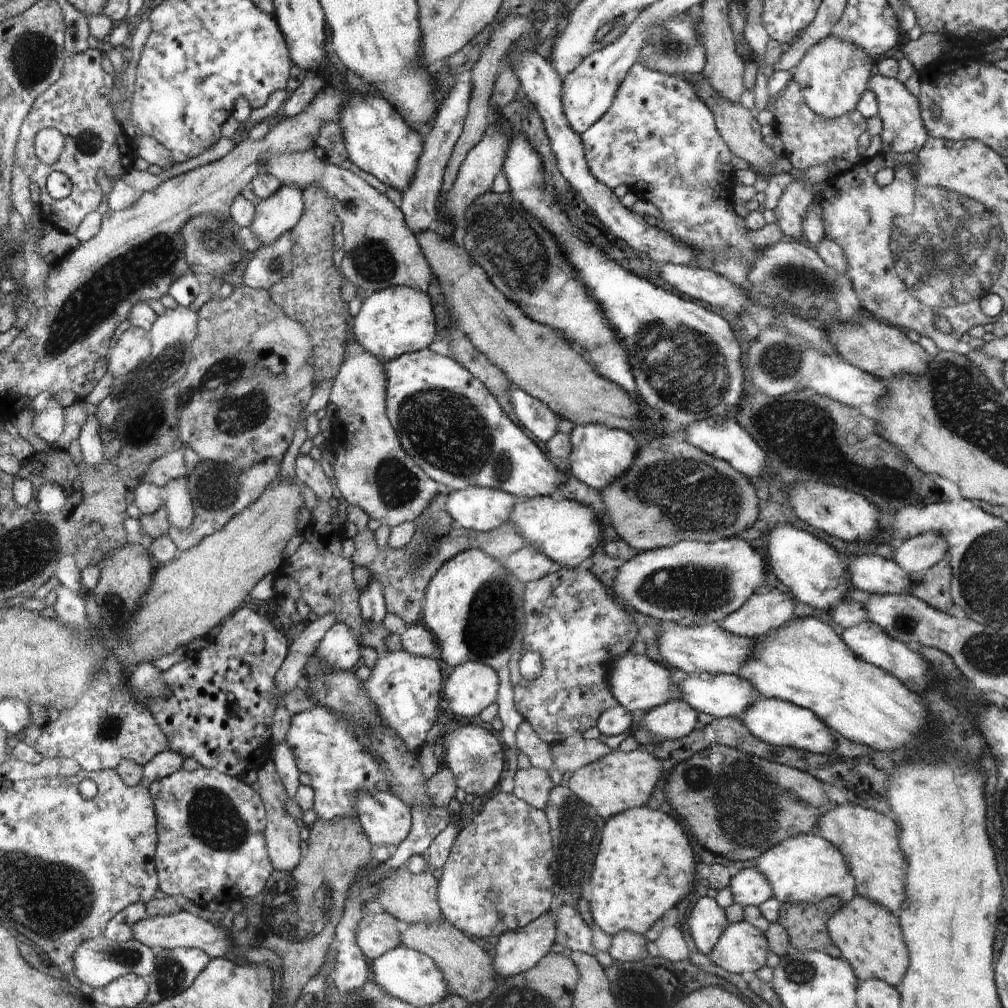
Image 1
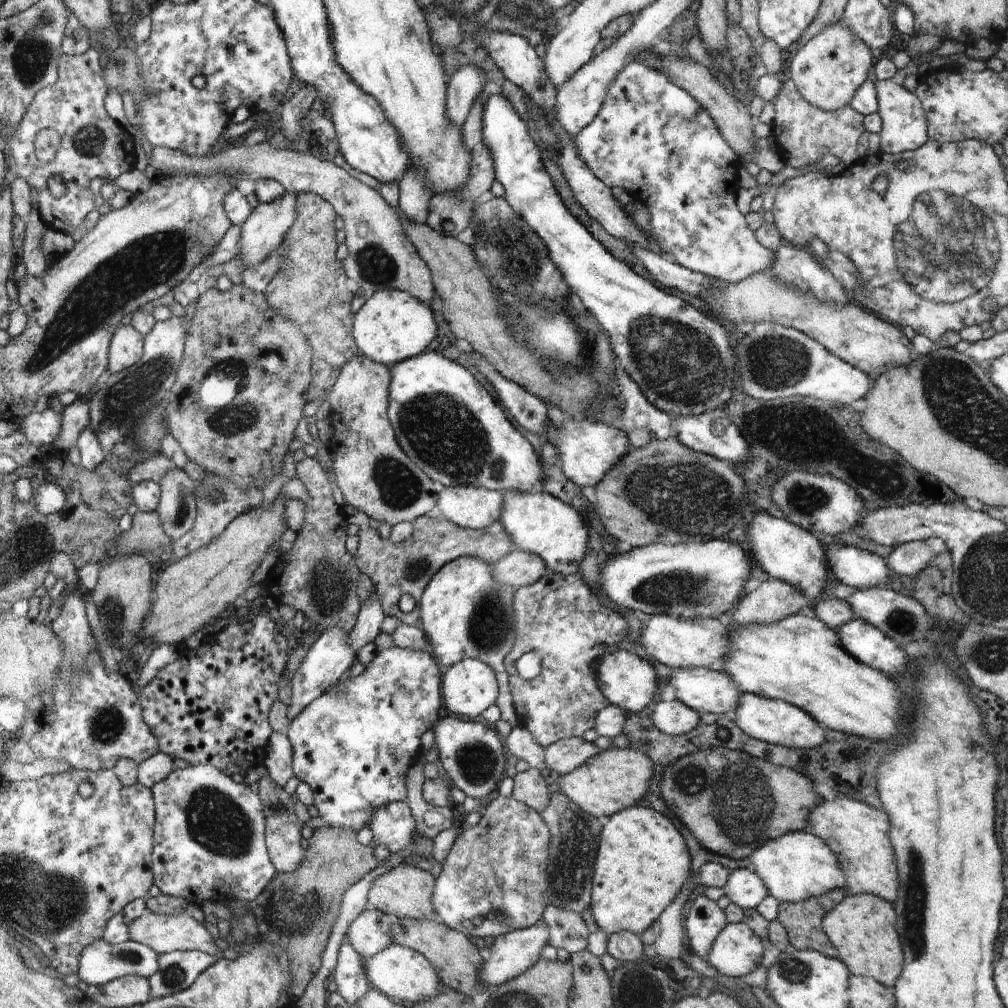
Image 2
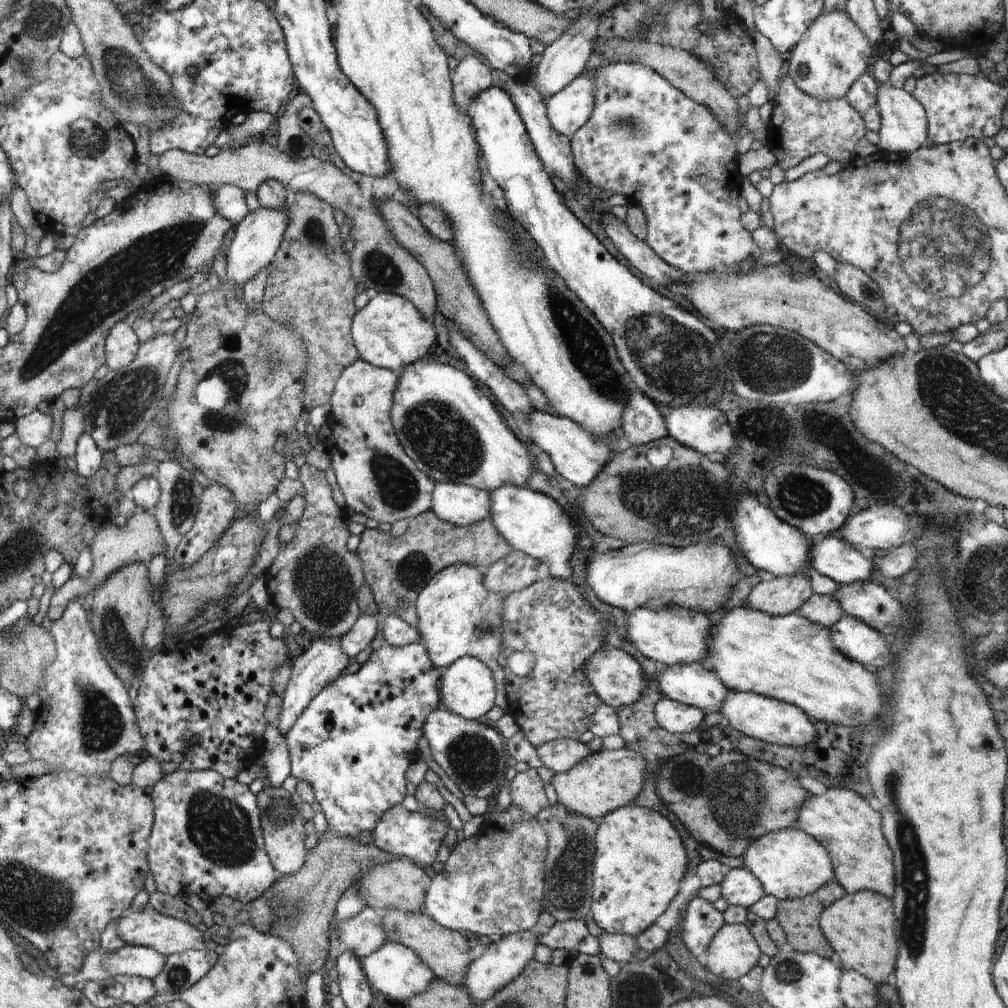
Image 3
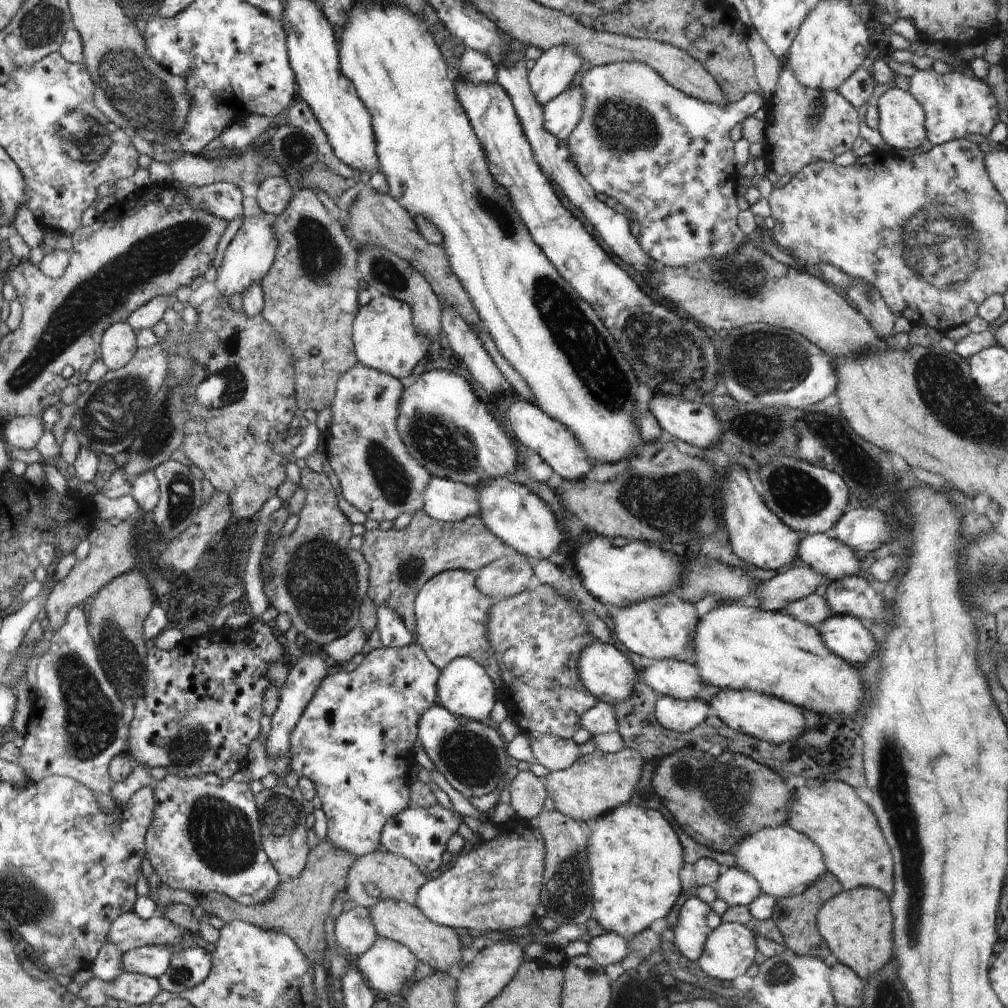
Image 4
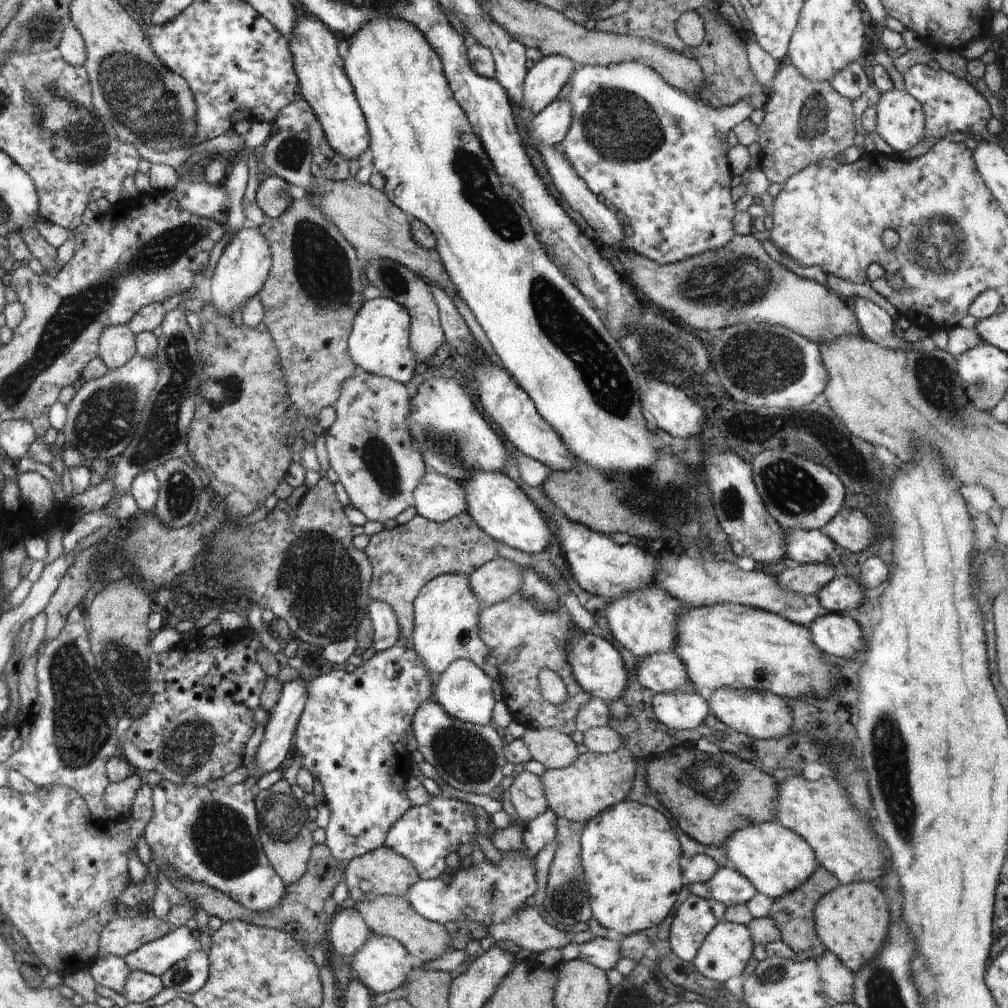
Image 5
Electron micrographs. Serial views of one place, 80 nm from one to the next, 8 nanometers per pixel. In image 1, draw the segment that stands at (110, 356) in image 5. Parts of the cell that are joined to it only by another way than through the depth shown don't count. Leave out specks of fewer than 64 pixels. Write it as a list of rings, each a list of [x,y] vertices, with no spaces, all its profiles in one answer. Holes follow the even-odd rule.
[[[131,326],[120,336],[112,348],[108,368],[113,376],[128,375],[144,363],[152,352],[151,334],[149,331]]]

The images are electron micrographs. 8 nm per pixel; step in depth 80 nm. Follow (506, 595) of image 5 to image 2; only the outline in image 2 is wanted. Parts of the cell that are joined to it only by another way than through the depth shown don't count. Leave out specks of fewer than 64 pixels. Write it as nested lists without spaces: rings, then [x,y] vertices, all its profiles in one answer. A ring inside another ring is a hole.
[[[520,549],[504,556],[493,568],[495,580],[515,589],[534,584],[542,579],[544,574],[551,572],[543,557]]]

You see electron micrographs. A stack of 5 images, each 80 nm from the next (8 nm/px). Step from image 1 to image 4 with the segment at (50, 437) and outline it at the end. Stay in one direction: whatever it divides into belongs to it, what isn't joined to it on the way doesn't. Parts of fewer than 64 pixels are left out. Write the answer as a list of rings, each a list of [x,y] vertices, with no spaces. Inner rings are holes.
[[[17,416],[2,425],[2,433],[6,436],[5,442],[14,445],[15,449],[33,449],[46,428],[40,417]]]

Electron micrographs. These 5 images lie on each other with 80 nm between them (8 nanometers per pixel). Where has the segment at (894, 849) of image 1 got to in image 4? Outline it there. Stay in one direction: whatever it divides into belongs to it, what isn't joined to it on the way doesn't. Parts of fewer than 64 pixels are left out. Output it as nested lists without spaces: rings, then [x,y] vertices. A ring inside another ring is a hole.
[[[819,780],[814,785],[804,786],[793,790],[793,803],[789,810],[788,826],[805,834],[820,847],[826,868],[843,886],[843,890],[852,890],[856,887],[872,887],[880,889],[888,896],[893,892],[893,856],[880,830],[877,816],[874,811],[860,799],[855,788],[846,783],[834,780]]]

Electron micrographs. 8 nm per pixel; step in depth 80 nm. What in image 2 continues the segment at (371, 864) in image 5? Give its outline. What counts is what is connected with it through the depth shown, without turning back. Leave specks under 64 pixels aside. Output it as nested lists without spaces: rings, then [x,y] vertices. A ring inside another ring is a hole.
[[[404,862],[376,879],[369,890],[367,900],[372,908],[381,910],[395,919],[435,919],[435,903],[432,900],[434,890],[435,879],[430,871]]]

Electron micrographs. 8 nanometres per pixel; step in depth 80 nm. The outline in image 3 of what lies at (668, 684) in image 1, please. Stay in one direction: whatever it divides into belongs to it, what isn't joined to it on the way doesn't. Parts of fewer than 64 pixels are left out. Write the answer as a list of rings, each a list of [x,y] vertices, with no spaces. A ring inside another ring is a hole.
[[[604,648],[595,652],[586,664],[585,673],[589,678],[589,683],[595,688],[598,696],[608,706],[615,709],[631,707],[644,695],[647,686],[646,678],[649,678],[642,671],[642,667],[636,659],[624,650],[619,648]]]

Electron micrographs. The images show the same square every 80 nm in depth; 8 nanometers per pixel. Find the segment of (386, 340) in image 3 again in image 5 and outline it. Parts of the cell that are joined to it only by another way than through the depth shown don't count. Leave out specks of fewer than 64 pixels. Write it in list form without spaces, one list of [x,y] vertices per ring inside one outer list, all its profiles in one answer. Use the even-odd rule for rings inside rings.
[[[379,297],[366,302],[350,337],[350,354],[358,369],[408,385],[418,365],[410,345],[411,323],[408,309],[398,301]]]

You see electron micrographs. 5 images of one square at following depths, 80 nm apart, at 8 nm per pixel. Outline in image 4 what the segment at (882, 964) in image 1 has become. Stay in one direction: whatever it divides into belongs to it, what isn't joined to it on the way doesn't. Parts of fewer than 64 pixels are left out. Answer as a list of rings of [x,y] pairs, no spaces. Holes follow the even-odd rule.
[[[856,887],[829,898],[818,911],[817,929],[837,962],[852,968],[863,981],[894,958],[891,899],[880,889]]]

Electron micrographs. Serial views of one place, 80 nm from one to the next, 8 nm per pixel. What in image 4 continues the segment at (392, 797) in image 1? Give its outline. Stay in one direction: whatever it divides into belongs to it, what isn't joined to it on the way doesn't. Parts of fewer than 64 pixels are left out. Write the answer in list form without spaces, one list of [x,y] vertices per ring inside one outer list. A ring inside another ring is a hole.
[[[439,803],[428,808],[420,806],[417,809],[407,808],[384,826],[381,848],[411,860],[412,864],[415,864],[427,877],[428,872],[434,872],[440,866],[440,856],[446,850],[446,842],[450,836],[457,833],[460,822],[464,822],[463,816],[446,810]]]

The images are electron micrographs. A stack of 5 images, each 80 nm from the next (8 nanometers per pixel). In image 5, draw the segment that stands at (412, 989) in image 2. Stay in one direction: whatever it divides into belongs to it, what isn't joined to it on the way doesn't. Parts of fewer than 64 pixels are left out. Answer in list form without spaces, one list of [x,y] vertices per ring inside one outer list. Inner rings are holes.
[[[371,934],[361,949],[349,959],[352,977],[362,981],[376,995],[396,990],[400,984],[405,984],[420,961],[404,948],[400,941],[384,935]]]

